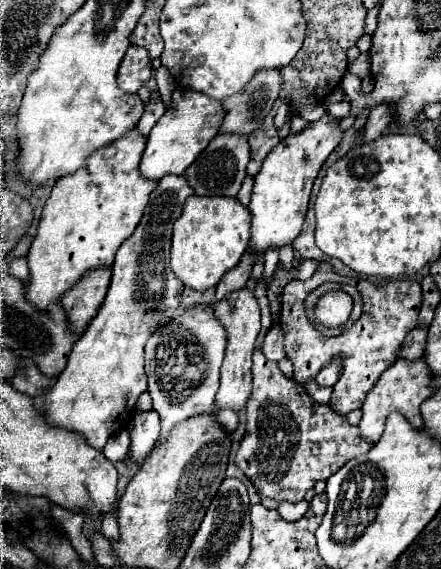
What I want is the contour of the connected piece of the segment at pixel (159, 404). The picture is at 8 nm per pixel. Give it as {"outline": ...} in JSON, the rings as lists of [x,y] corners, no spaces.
{"outline":[[[208,304],[196,306],[192,310],[186,310],[182,316],[176,318],[176,322],[168,322],[164,330],[158,330],[152,334],[146,342],[146,376],[148,376],[148,392],[152,396],[152,410],[158,412],[162,420],[162,434],[160,440],[166,438],[166,434],[178,424],[192,416],[212,412],[214,408],[214,396],[218,392],[220,384],[220,366],[224,360],[224,348],[226,348],[226,334],[220,326],[214,308]]]}

